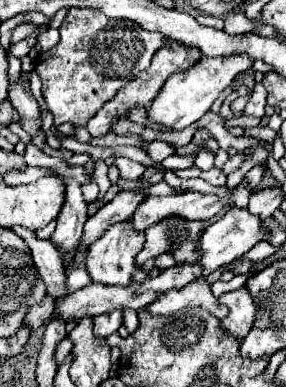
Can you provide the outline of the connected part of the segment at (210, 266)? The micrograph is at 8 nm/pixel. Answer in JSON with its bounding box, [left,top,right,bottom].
[192,205,268,281]

